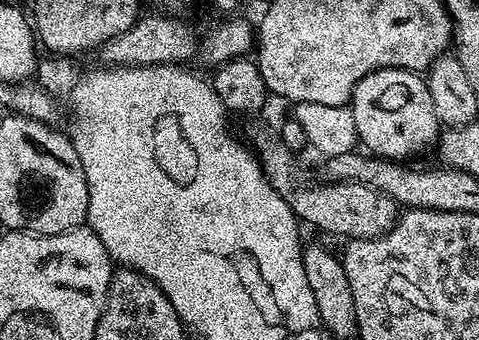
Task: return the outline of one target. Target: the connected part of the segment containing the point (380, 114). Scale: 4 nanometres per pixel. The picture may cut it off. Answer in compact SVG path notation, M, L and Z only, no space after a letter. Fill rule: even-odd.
M372 70L353 90L351 109L360 145L382 160L405 160L401 158L409 158L429 145L430 149L443 130L436 118L426 79L411 70Z

